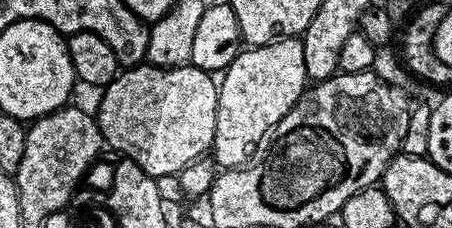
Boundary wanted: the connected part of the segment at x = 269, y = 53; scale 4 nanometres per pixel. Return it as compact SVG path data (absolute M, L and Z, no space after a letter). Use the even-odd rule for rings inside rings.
M299 36L281 37L269 45L253 45L241 51L218 81L216 130L211 148L215 164L221 170L247 165L272 128L296 106L308 80Z

